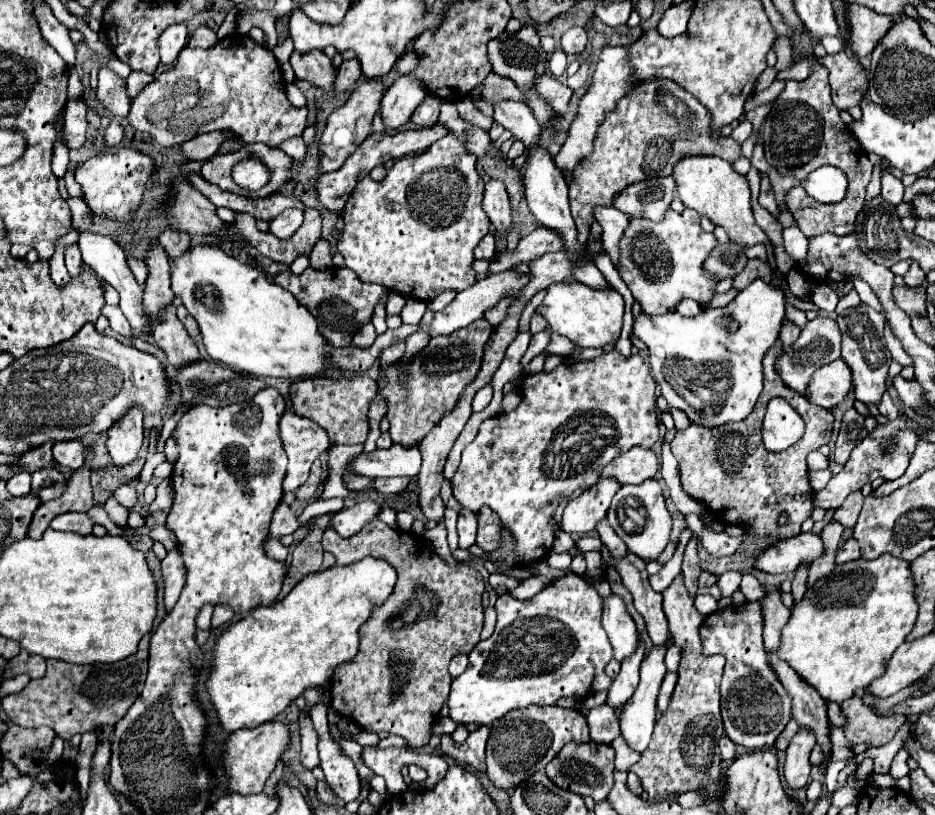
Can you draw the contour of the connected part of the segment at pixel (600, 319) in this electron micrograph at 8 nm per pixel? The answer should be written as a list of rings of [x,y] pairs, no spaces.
[[[562,280],[548,286],[546,298],[536,312],[548,322],[552,332],[566,336],[576,346],[602,348],[620,338],[624,300],[616,290],[594,290],[576,280]]]

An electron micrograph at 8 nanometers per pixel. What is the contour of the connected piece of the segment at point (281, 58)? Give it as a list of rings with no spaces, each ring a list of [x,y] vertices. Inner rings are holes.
[[[289,35],[287,36],[285,42],[282,45],[277,45],[273,50],[273,54],[279,63],[283,64],[288,62],[290,56],[294,50],[293,42]]]

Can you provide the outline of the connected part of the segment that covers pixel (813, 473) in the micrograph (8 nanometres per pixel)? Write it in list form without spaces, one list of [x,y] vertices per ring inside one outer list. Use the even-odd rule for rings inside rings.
[[[810,470],[808,476],[810,476],[810,484],[816,490],[822,490],[828,484],[828,480],[832,478],[832,472],[830,470]]]

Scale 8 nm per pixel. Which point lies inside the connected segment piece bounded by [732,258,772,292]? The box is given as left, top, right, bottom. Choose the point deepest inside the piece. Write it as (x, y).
(754, 269)

